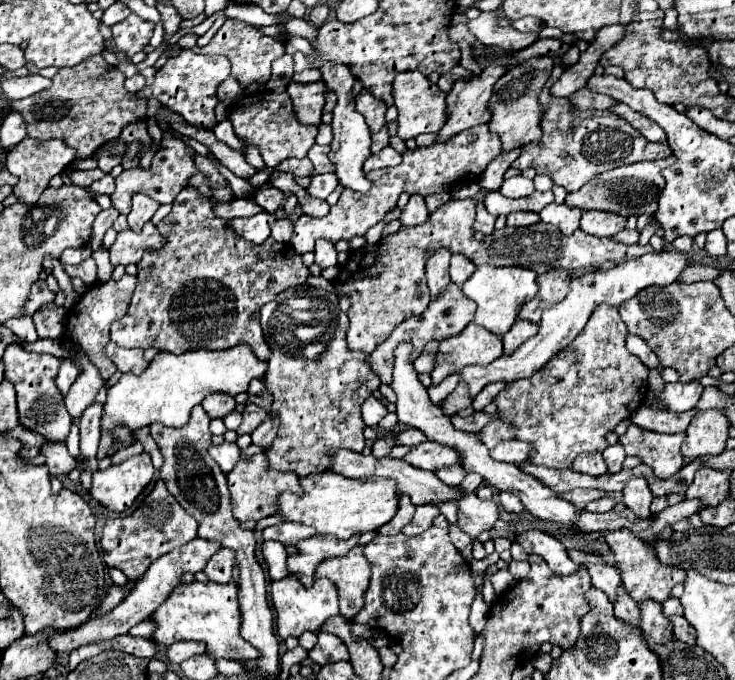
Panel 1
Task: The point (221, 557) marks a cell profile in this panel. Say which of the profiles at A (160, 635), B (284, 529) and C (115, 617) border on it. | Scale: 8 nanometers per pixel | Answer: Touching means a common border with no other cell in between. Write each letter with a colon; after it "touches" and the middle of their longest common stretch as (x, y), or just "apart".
A: touches (220, 583)
B: apart
C: touches (209, 559)

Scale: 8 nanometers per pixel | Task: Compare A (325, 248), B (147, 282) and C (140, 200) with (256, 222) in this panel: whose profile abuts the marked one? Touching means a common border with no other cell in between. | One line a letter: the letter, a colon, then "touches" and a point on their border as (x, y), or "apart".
A: apart
B: touches (244, 238)
C: apart

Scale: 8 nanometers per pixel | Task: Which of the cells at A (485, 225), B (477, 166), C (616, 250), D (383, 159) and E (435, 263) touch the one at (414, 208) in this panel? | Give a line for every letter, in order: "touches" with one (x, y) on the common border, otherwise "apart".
A: apart
B: touches (418, 194)
C: touches (417, 224)
D: apart
E: apart

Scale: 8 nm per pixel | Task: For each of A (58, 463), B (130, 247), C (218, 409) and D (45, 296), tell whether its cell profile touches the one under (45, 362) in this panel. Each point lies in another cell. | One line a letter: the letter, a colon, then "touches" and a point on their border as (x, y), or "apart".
A: touches (55, 441)
B: apart
C: apart
D: apart

